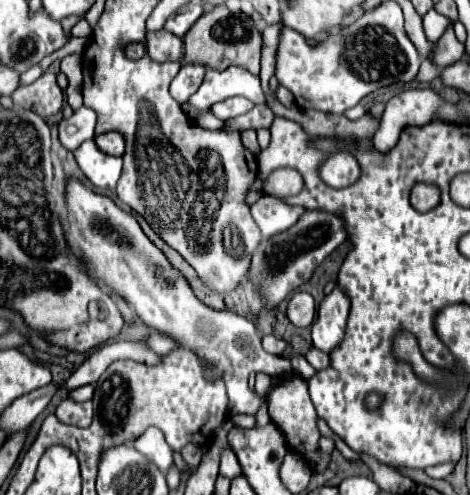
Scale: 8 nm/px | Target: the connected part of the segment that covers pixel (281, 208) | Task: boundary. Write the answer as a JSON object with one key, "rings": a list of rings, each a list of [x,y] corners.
{"rings":[[[259,181],[251,185],[251,191],[247,193],[247,203],[251,205],[251,215],[259,225],[263,237],[273,237],[275,233],[283,233],[285,229],[291,229],[305,213],[305,209],[299,205],[291,207],[271,195],[263,195],[259,189]]]}

